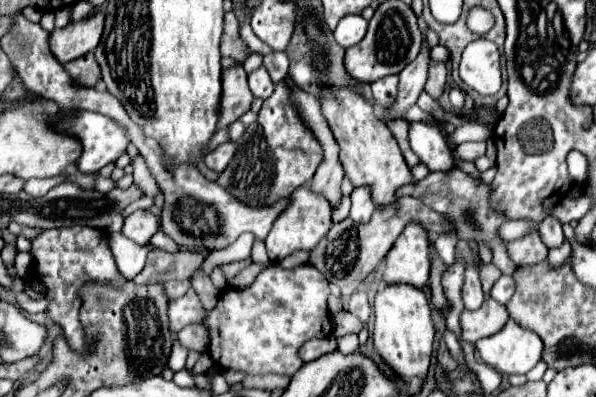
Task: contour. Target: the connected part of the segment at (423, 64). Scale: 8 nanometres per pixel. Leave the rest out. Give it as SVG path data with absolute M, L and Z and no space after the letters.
M423 50L411 64L405 66L405 70L399 74L399 94L395 100L395 108L389 108L387 114L383 114L383 120L403 118L403 112L417 102L417 96L423 92L423 86L427 82L429 62L431 54L429 50Z

